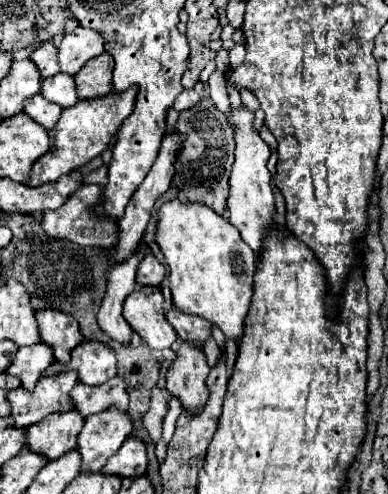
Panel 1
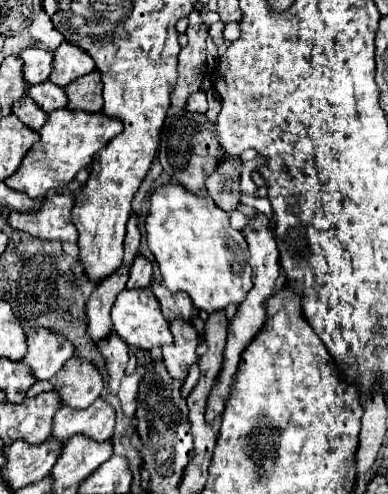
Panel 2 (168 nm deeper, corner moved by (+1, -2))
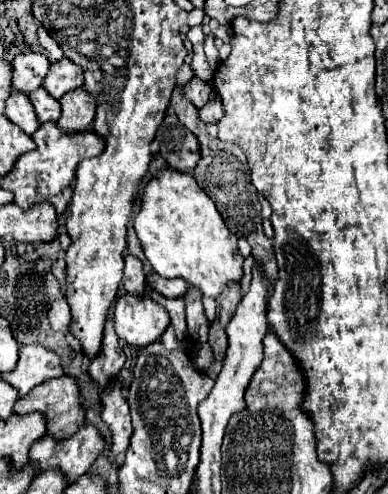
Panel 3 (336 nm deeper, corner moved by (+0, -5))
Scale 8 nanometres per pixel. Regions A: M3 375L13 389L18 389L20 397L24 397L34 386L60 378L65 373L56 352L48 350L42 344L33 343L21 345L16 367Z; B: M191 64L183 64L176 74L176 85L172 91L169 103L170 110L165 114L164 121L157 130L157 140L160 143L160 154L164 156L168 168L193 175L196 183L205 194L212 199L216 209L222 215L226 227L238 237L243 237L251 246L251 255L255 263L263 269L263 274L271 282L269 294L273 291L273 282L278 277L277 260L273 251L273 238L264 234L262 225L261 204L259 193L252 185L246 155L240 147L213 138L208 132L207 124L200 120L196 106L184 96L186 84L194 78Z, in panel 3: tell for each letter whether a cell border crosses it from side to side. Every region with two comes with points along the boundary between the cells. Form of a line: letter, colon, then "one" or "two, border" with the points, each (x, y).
A: one
B: two, border (170, 110), (198, 140), (200, 156), (193, 175)

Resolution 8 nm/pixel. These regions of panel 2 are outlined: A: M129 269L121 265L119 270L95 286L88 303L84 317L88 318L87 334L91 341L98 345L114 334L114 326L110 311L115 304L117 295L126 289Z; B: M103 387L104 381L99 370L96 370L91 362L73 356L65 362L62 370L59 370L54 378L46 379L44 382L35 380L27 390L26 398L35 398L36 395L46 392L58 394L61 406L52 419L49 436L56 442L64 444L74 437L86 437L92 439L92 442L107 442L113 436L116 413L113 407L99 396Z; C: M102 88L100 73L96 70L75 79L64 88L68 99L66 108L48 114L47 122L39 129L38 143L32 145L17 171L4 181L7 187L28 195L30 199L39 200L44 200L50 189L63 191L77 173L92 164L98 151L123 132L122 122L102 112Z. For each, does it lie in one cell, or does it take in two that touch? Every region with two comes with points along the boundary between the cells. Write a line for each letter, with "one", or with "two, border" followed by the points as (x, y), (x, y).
A: one
B: two, border (99, 397), (85, 409), (70, 409), (65, 405), (61, 405)
C: two, border (66, 108), (72, 111), (101, 112)

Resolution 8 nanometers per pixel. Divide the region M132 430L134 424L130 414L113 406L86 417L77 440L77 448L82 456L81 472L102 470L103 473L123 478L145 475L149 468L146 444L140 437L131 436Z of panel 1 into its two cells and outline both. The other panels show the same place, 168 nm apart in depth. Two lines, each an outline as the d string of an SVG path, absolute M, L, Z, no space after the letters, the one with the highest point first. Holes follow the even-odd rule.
M111 407L85 418L77 448L82 456L81 472L95 473L106 465L134 430L128 412Z
M130 436L122 443L118 452L108 459L102 472L112 476L138 477L149 468L146 444L140 437Z

